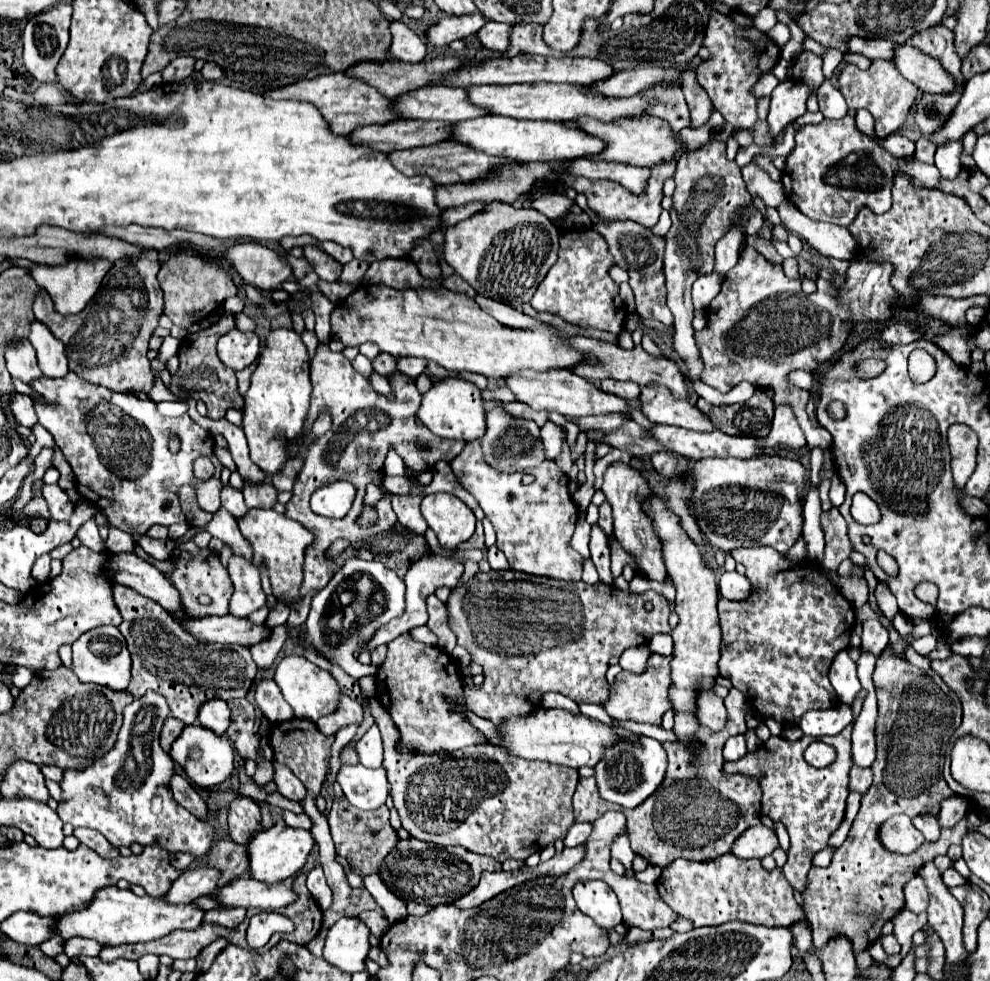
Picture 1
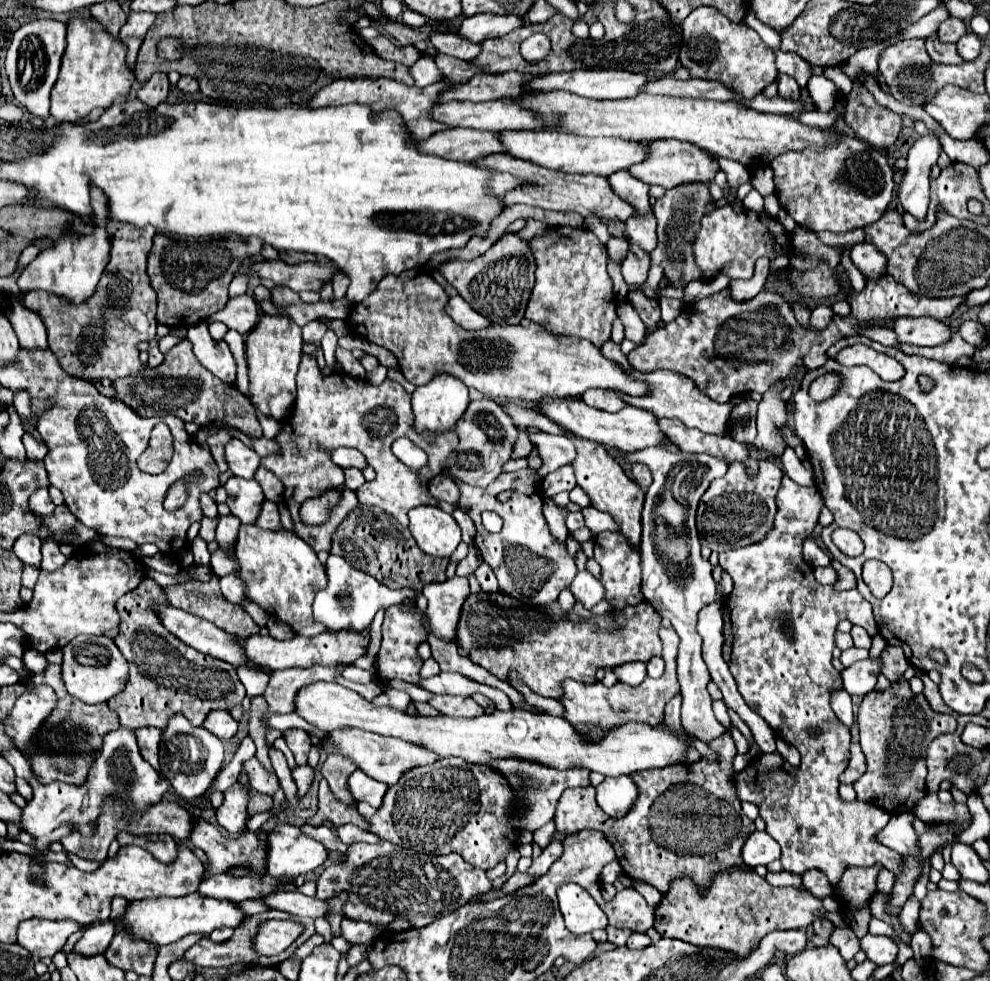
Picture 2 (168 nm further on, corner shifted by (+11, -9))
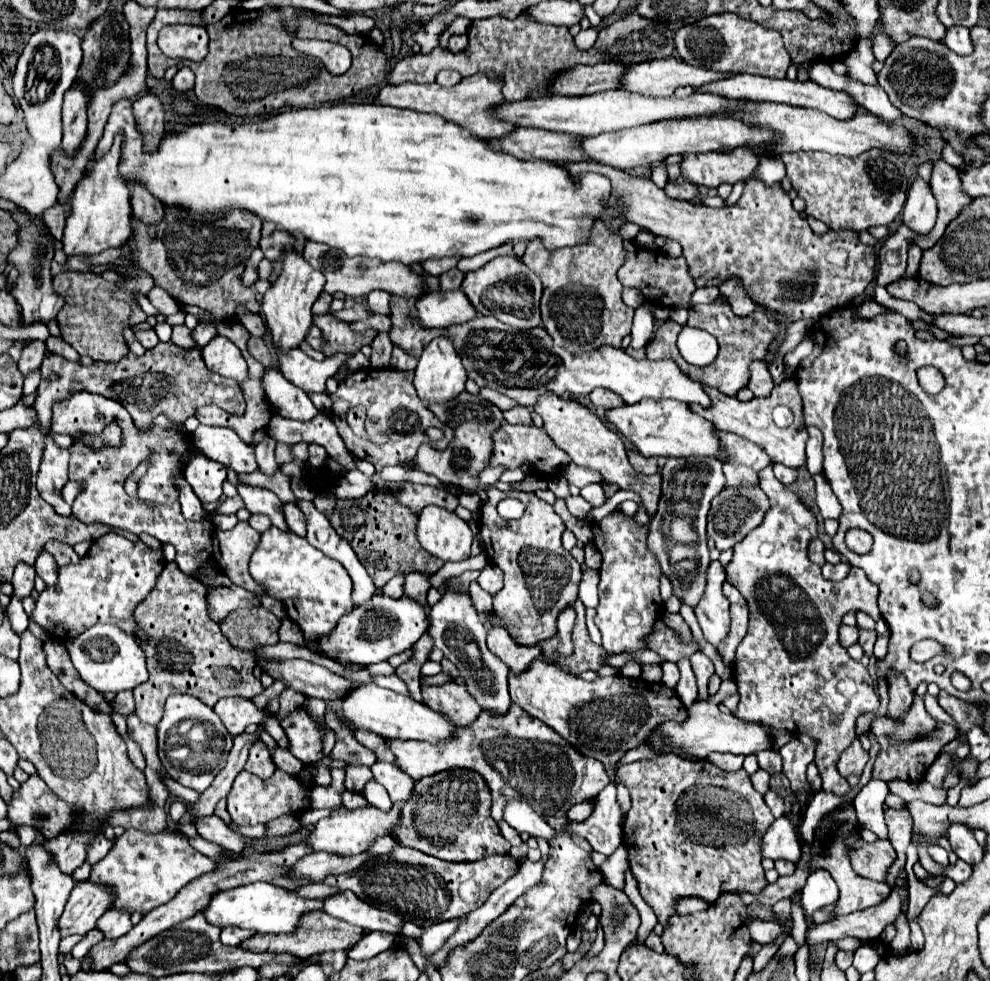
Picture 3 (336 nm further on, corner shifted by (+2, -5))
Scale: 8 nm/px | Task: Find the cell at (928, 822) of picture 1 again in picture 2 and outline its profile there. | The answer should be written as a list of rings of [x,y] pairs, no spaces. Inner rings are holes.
[[[901,812],[891,816],[890,822],[880,832],[882,844],[888,844],[888,848],[896,850],[902,855],[920,856],[917,835],[914,830],[913,812]]]

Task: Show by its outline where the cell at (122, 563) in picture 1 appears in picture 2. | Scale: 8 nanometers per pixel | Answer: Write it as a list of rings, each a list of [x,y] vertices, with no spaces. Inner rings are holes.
[[[158,604],[156,612],[166,630],[170,630],[184,644],[196,648],[198,652],[226,660],[234,666],[252,664],[246,658],[246,654],[238,648],[236,638],[222,632],[214,624],[210,624],[194,614],[182,612],[180,608],[174,608],[172,604]]]

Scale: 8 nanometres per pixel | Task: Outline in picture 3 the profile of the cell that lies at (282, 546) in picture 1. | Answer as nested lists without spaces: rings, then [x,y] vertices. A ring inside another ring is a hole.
[[[275,526],[261,534],[261,542],[249,562],[249,572],[267,588],[271,598],[285,604],[287,616],[303,630],[307,644],[329,636],[339,618],[355,606],[351,598],[353,580],[347,576],[347,570],[337,560],[307,544],[305,538],[299,538],[293,532],[283,532]]]

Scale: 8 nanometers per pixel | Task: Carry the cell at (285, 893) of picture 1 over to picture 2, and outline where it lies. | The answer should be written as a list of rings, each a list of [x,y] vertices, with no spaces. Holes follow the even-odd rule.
[[[298,890],[264,894],[258,900],[262,900],[272,910],[286,912],[290,918],[318,918],[318,916],[326,916],[326,912],[328,912],[324,900],[304,896]]]

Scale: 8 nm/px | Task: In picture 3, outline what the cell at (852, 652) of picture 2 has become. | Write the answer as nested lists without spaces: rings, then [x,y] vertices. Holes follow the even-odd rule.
[[[857,626],[857,630],[859,630],[859,644],[861,644],[861,648],[865,650],[865,654],[867,656],[873,656],[873,644],[875,644],[875,638],[877,638],[877,632],[873,632],[873,630],[863,630],[863,628],[859,628]]]

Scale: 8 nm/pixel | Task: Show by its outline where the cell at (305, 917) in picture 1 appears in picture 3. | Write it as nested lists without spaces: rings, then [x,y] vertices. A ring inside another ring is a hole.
[[[329,914],[307,916],[307,920],[303,920],[303,926],[293,934],[255,934],[253,938],[245,940],[241,944],[241,948],[247,948],[251,952],[289,952],[289,954],[299,956],[299,958],[309,958],[309,956],[315,956],[315,954],[321,954],[327,950],[349,950],[365,934],[363,928],[357,928],[357,934],[355,934],[355,928],[357,926],[347,924],[345,920],[333,918]]]

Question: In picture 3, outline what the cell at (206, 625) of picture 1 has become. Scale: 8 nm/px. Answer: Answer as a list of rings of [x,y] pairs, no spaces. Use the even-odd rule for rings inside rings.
[[[375,594],[361,606],[355,606],[349,614],[345,614],[335,632],[319,640],[319,644],[311,644],[313,652],[323,652],[327,658],[339,658],[341,662],[357,662],[357,664],[373,664],[383,662],[395,654],[411,648],[427,630],[427,612],[425,608],[407,598],[389,598],[383,594]]]

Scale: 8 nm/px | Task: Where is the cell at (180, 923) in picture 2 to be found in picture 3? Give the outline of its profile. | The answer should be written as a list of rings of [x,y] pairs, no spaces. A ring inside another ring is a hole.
[[[255,882],[243,888],[233,888],[227,892],[217,892],[211,898],[209,908],[203,912],[211,924],[223,928],[223,926],[239,926],[239,928],[251,928],[257,932],[285,932],[291,934],[299,926],[299,918],[309,914],[309,912],[323,912],[323,902],[321,900],[307,900],[301,898],[299,894],[277,888],[265,882]]]

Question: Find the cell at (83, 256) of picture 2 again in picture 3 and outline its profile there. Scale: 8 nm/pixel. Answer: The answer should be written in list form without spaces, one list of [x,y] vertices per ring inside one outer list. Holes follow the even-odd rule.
[[[123,134],[115,136],[115,142],[109,152],[105,152],[101,158],[93,160],[91,166],[87,166],[87,172],[75,186],[75,192],[71,196],[71,206],[73,212],[67,218],[65,234],[63,234],[63,252],[67,256],[71,254],[99,254],[105,248],[115,248],[121,246],[125,240],[131,236],[131,202],[129,202],[129,182],[127,178],[119,172],[121,164],[121,146],[123,146]]]

